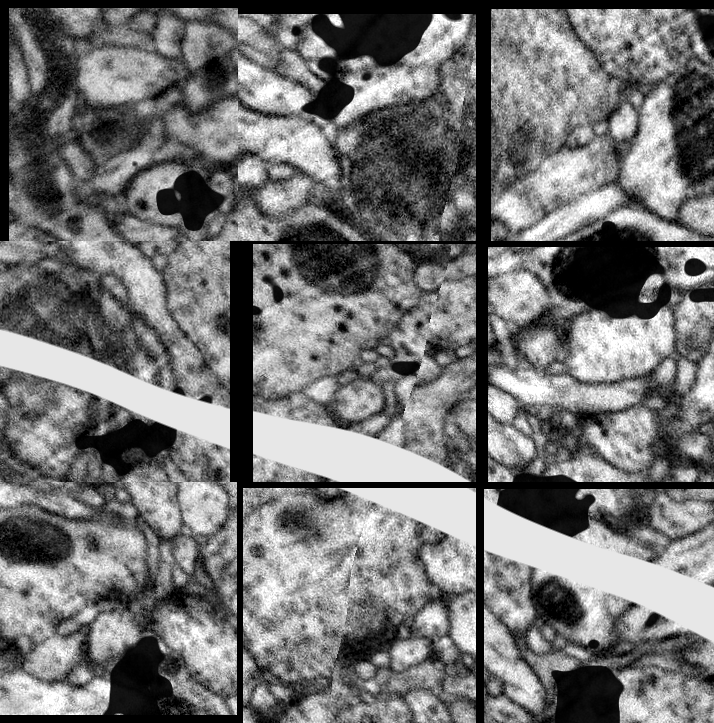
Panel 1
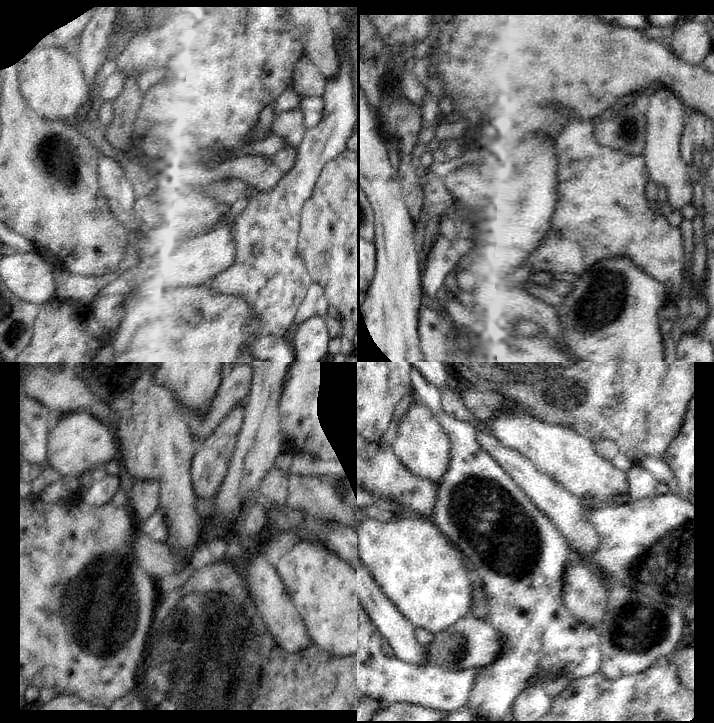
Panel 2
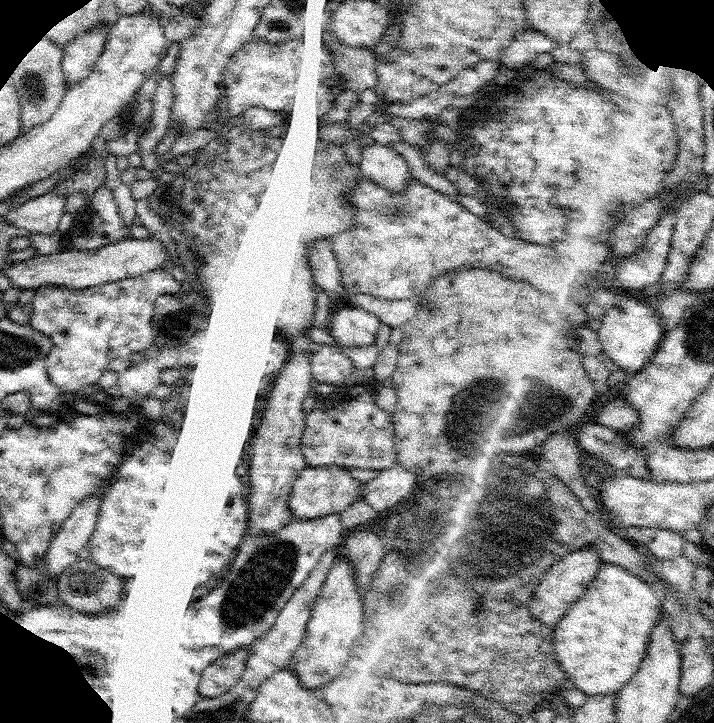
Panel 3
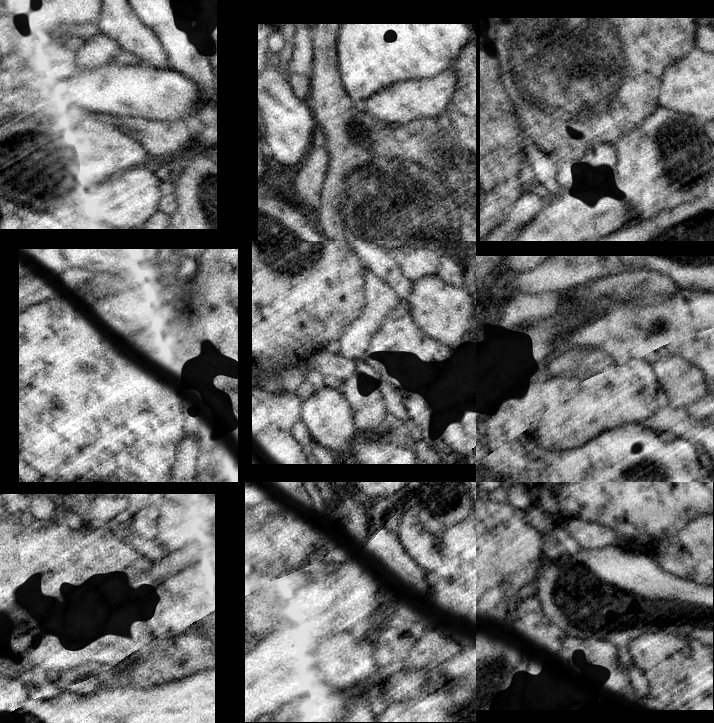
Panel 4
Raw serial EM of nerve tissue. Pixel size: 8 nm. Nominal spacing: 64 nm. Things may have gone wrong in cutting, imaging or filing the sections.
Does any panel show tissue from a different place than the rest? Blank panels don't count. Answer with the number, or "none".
none

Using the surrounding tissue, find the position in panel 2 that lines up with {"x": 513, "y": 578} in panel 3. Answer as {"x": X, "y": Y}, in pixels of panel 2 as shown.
{"x": 265, "y": 660}

